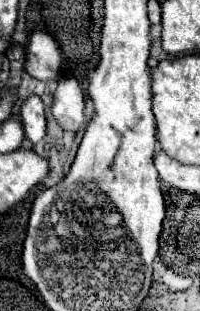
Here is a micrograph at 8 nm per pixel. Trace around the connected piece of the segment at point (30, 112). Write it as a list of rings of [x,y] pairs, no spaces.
[[[29,96],[21,106],[21,118],[25,128],[25,138],[37,144],[45,136],[45,110],[39,96]]]

